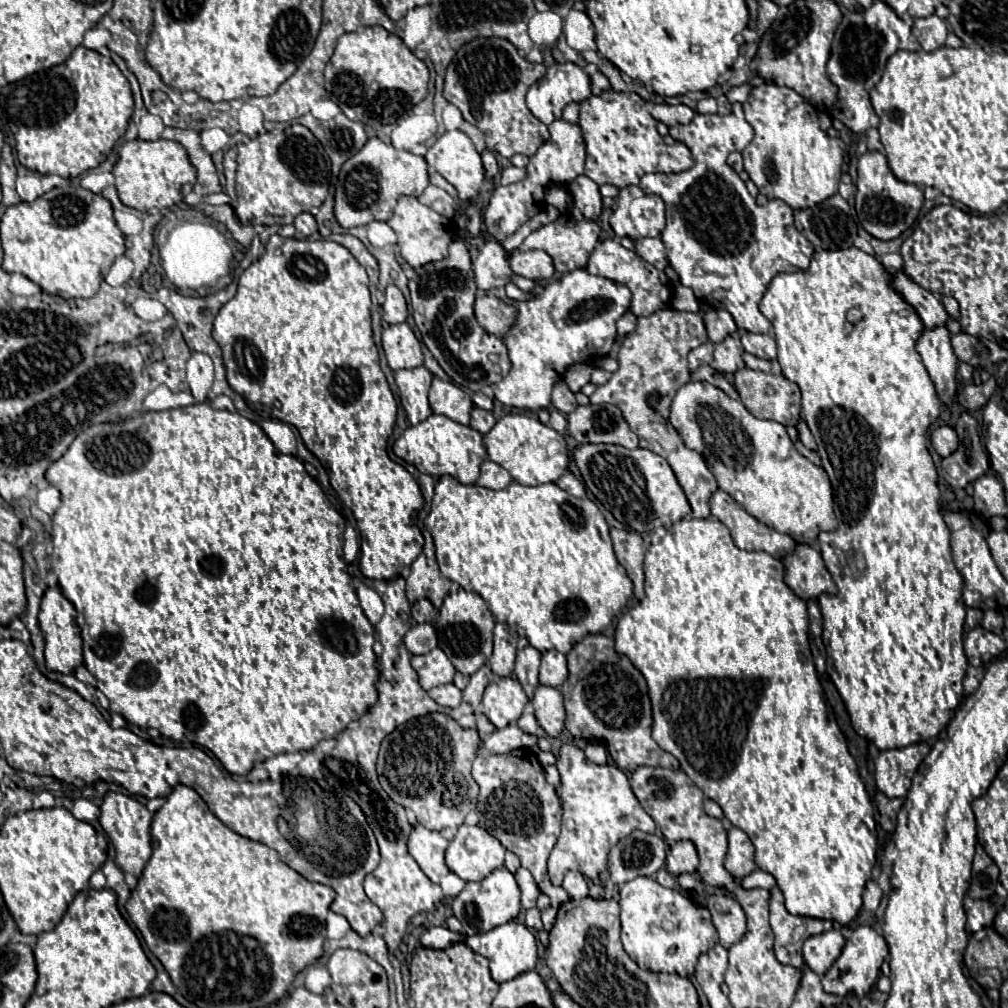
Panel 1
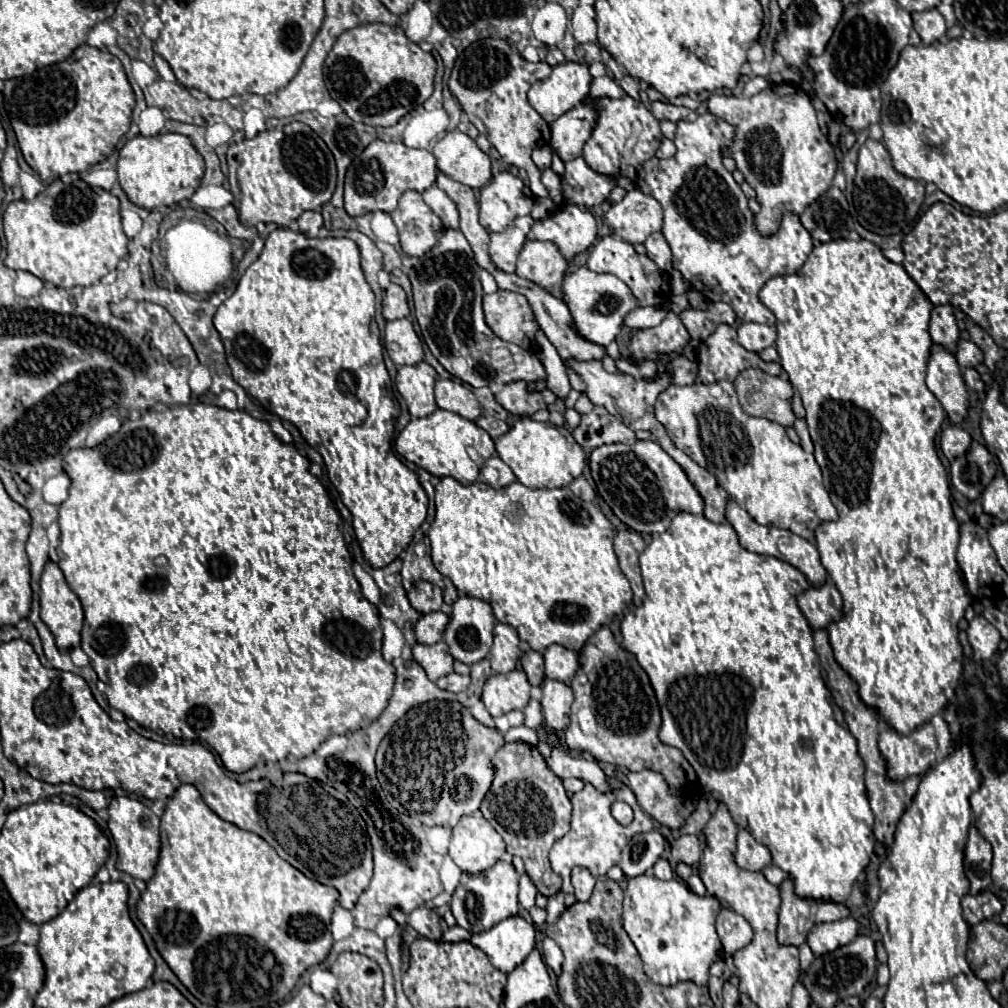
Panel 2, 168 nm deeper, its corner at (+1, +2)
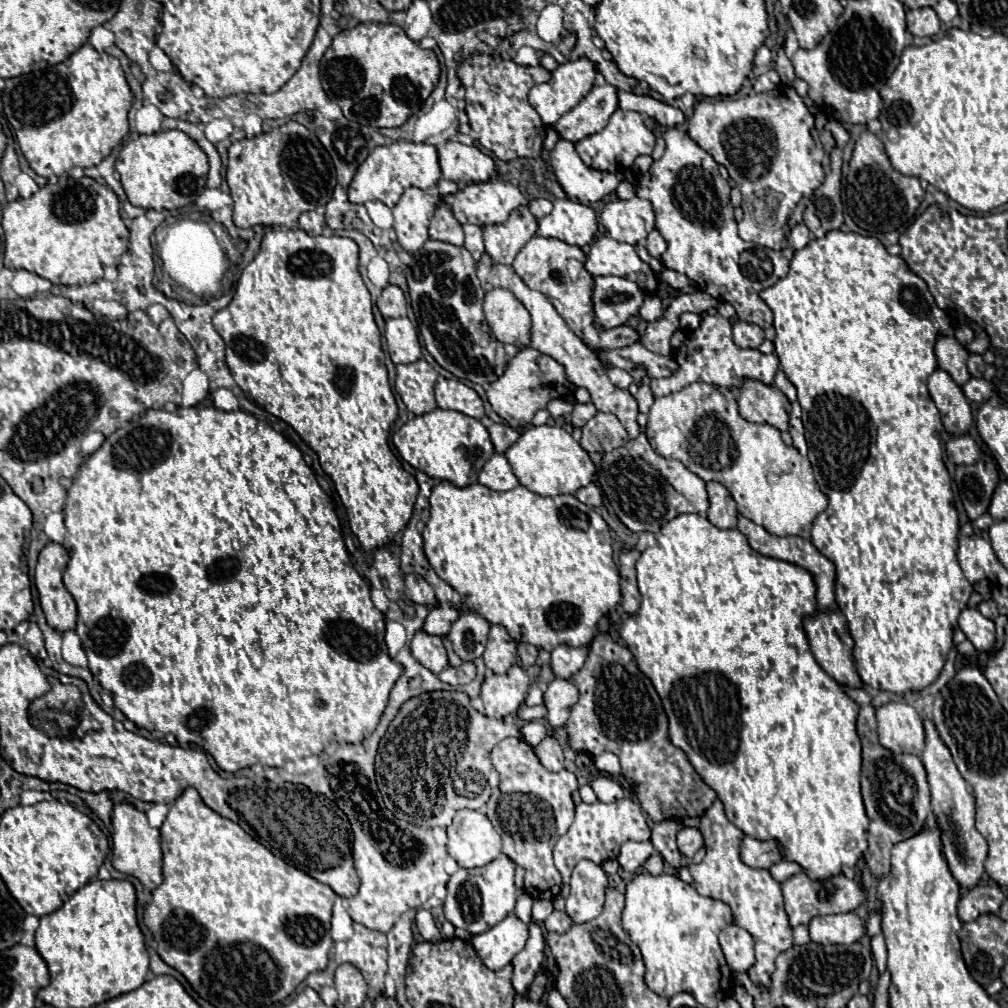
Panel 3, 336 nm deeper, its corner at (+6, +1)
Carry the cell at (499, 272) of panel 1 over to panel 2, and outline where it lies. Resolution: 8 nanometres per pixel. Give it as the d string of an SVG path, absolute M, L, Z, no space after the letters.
M517 217L513 223L501 231L501 233L491 233L491 243L489 243L489 255L495 263L497 269L505 273L515 271L515 261L517 255L527 239L527 233L533 225L533 217Z

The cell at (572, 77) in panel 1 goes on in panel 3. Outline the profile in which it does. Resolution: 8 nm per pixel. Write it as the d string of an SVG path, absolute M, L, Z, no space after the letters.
M578 58L578 60L568 60L564 64L560 64L554 72L552 72L552 78L544 84L536 84L530 94L528 94L528 102L534 110L538 110L538 116L542 118L542 122L546 126L554 126L556 120L566 114L570 108L574 108L586 94L588 90L592 88L594 84L594 74L596 74L596 68L594 64L588 60L588 58Z

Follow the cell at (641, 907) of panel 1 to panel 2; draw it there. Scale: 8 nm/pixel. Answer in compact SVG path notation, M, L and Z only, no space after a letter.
M653 875L629 879L623 901L623 927L645 963L645 975L657 985L675 985L689 979L707 987L709 967L723 955L715 931L715 919L721 907L715 897L697 895L685 881L661 881Z

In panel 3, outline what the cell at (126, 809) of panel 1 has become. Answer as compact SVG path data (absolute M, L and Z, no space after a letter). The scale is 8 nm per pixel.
M120 802L112 810L112 866L124 874L138 878L148 890L154 890L162 882L162 850L160 832L150 826L144 812L136 810L132 804Z

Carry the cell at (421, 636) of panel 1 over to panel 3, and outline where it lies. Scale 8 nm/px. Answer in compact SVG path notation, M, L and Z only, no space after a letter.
M432 608L424 620L422 630L430 636L444 636L448 628L456 622L456 616L460 616L456 608Z

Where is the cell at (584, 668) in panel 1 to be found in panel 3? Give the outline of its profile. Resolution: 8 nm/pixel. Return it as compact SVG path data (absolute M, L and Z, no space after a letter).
M596 634L590 642L584 666L574 674L572 682L580 690L578 702L572 706L566 722L568 746L576 752L586 752L596 758L602 752L612 752L620 758L624 778L634 788L640 806L654 820L668 820L672 816L702 816L716 792L708 788L696 770L690 766L686 754L668 740L668 718L652 682L638 670L632 652L610 638L610 634Z

